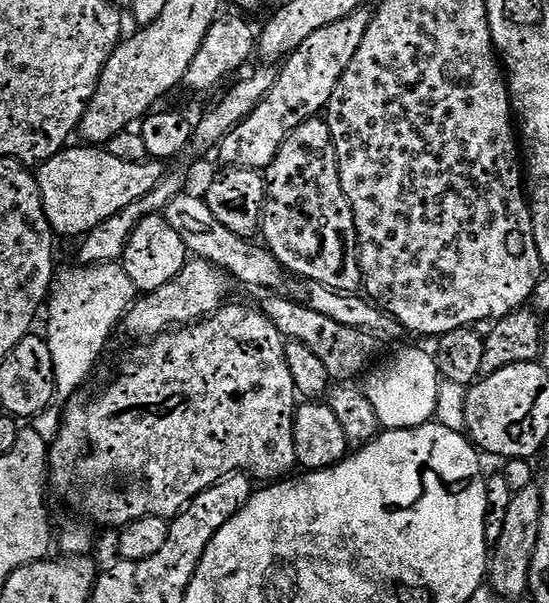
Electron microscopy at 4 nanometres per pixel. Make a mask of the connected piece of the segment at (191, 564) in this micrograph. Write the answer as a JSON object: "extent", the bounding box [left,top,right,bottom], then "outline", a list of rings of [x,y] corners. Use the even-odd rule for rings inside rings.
{"extent":[156,472,253,586],"outline":[[[244,472],[231,474],[230,477],[219,482],[217,486],[203,490],[183,514],[178,514],[171,519],[168,528],[169,541],[162,544],[162,552],[156,554],[158,560],[166,562],[166,568],[172,568],[172,566],[176,568],[176,562],[178,562],[178,566],[182,568],[180,578],[184,578],[188,586],[206,552],[206,548],[212,542],[212,537],[252,499],[253,493],[253,479]]]}

